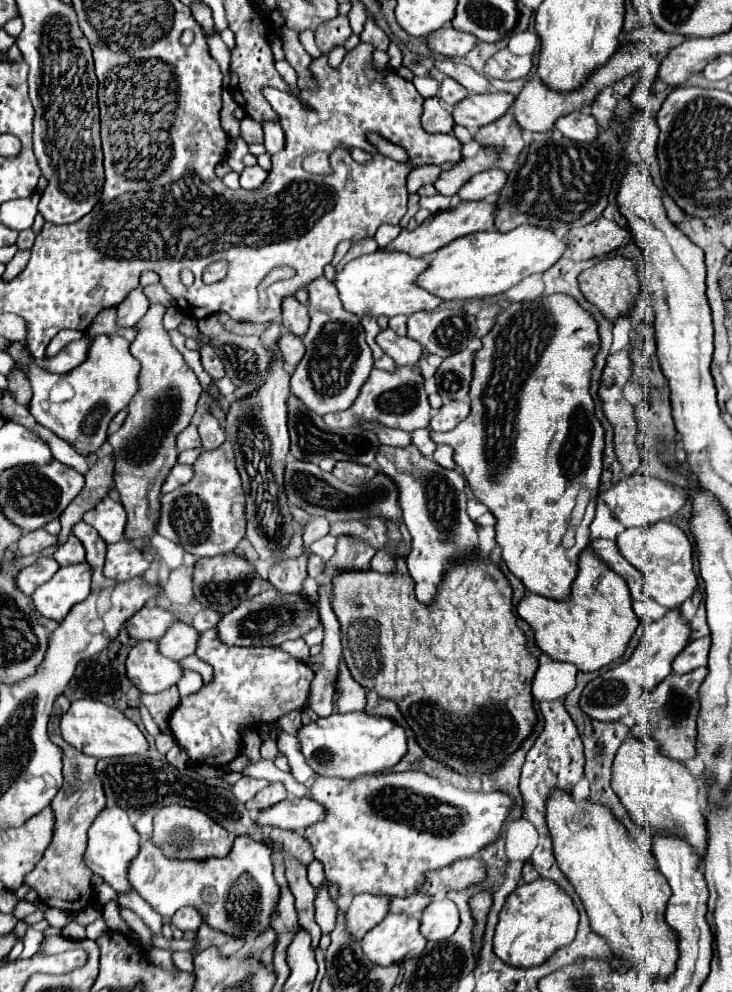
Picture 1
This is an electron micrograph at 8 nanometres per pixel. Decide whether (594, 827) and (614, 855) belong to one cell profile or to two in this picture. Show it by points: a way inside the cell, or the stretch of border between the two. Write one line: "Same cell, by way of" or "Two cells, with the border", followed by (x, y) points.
Same cell, by way of (601, 842)

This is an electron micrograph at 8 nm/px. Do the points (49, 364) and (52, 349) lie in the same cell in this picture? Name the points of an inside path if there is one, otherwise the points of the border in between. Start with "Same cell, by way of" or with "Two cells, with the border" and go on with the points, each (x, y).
Two cells, with the border (46, 356), (48, 358), (56, 356), (69, 342), (79, 340), (79, 338), (83, 338), (86, 334)

